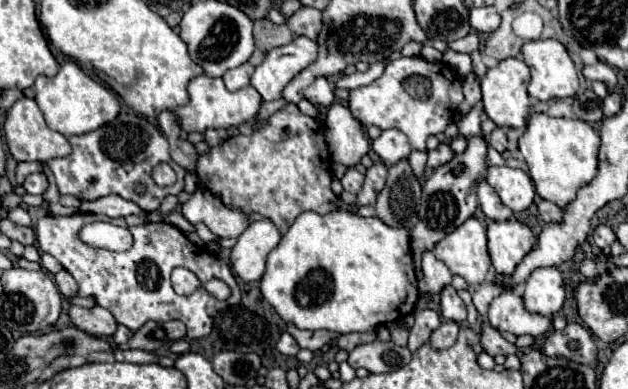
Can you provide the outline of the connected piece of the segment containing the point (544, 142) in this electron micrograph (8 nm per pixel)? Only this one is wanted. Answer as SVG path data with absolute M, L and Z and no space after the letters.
M533 114L527 124L527 132L519 138L519 150L529 164L529 176L537 194L559 208L565 208L575 200L577 182L583 180L579 172L591 172L585 174L587 182L597 176L599 144L599 134L587 122L577 118L551 118L547 114Z

